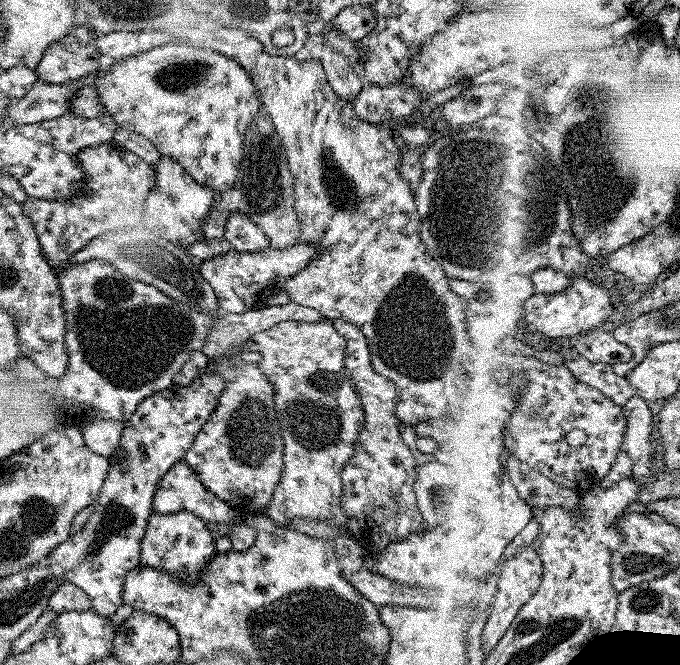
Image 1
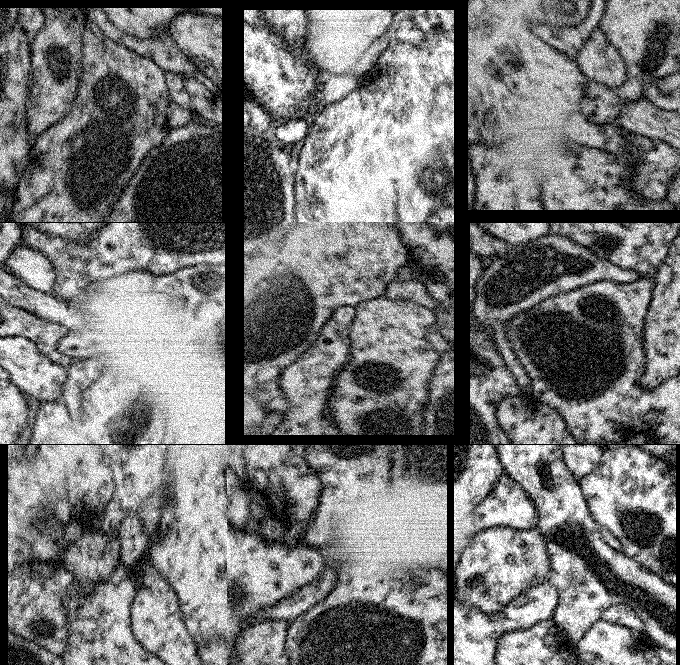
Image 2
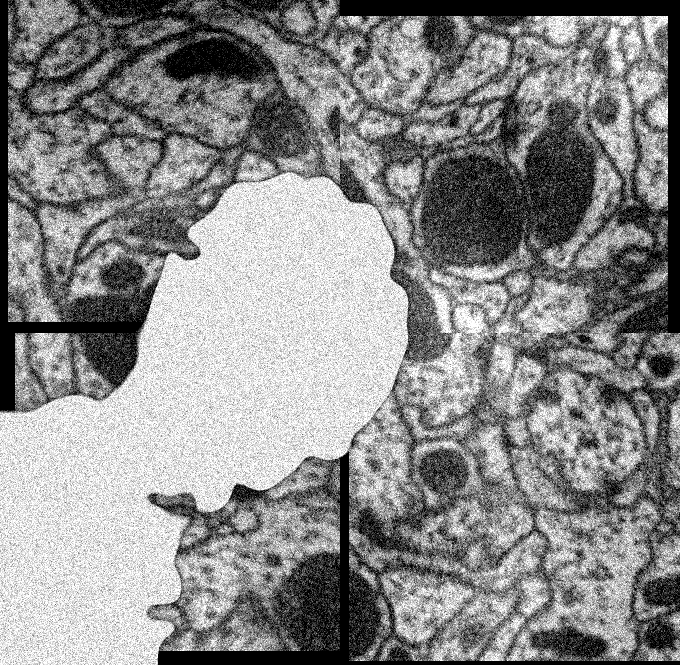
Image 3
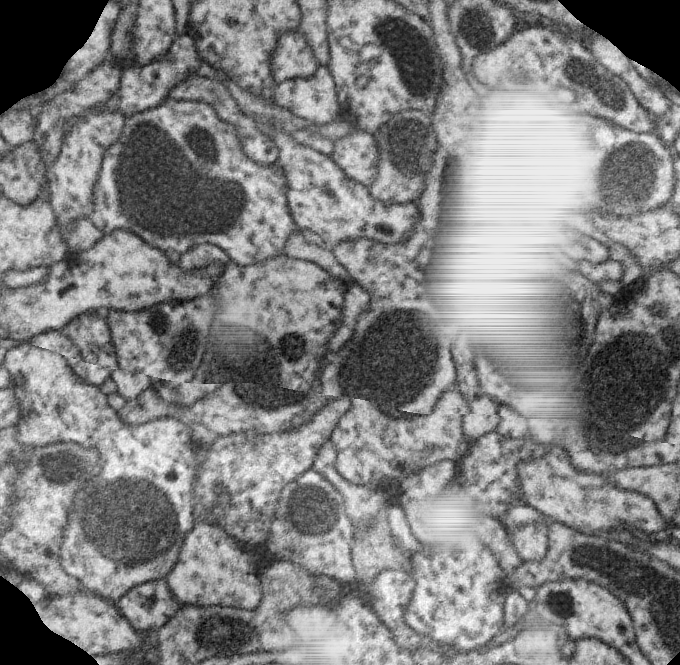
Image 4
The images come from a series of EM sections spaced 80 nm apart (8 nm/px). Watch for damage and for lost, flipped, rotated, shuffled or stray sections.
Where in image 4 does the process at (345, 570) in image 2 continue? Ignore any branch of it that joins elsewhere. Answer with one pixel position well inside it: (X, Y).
(127, 522)

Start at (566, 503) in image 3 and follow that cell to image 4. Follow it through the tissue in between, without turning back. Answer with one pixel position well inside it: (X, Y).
(372, 551)

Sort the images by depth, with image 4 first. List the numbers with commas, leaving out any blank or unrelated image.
4, 3, 1, 2

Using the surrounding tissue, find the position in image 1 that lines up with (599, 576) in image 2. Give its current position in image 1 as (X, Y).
(88, 560)

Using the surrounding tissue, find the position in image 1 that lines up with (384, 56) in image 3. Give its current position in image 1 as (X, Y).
(377, 29)

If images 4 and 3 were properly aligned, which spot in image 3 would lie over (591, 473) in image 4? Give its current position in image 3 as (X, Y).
(572, 271)

